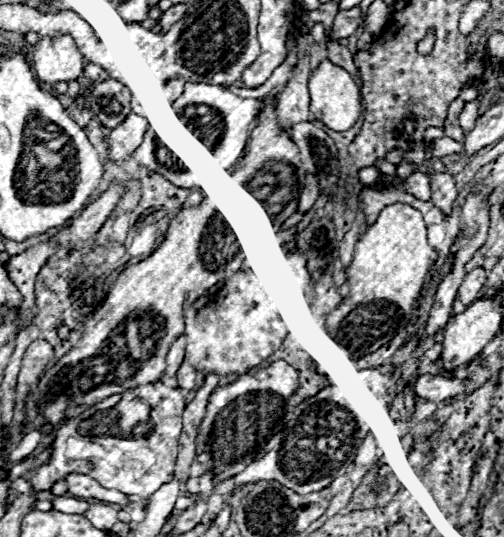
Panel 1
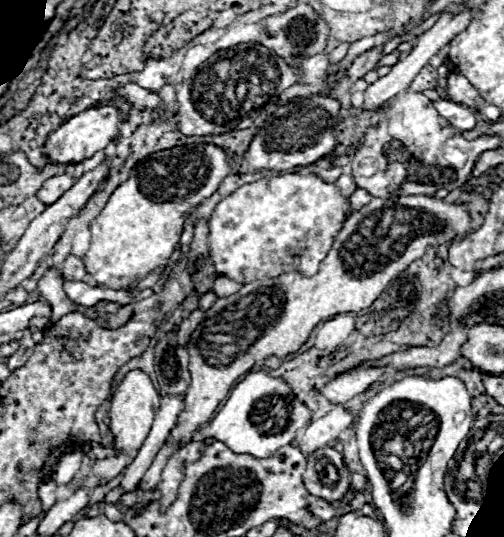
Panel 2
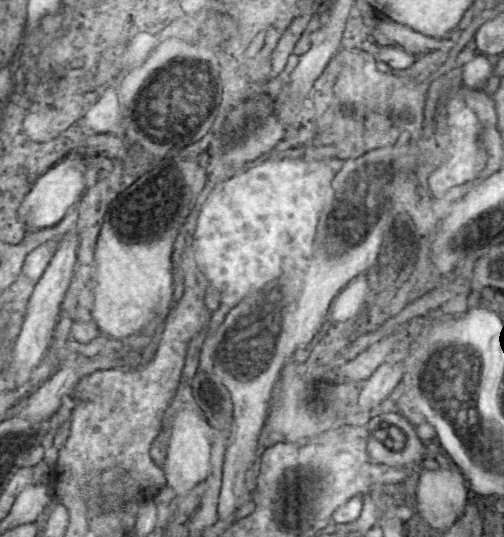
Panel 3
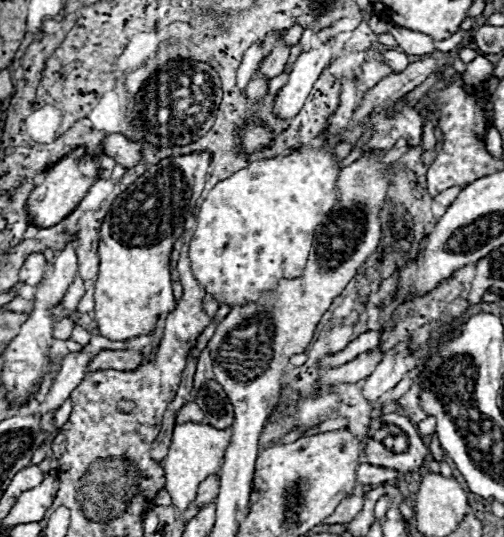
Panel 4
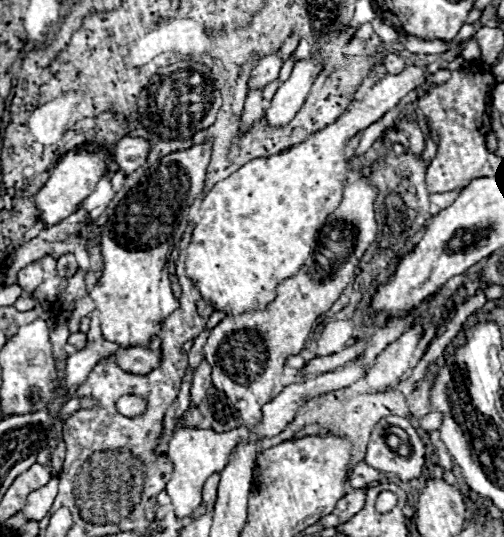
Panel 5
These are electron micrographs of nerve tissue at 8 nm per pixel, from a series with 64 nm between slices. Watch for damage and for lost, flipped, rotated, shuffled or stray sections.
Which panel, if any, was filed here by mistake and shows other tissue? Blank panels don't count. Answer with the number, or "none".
none

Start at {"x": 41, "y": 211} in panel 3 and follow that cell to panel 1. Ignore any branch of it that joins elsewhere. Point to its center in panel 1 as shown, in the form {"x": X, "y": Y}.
{"x": 464, "y": 335}

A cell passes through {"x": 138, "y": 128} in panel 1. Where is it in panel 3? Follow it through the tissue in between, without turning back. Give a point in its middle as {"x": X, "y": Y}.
{"x": 379, "y": 387}

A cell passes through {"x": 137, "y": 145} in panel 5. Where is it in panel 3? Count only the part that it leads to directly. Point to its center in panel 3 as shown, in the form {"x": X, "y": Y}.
{"x": 106, "y": 145}

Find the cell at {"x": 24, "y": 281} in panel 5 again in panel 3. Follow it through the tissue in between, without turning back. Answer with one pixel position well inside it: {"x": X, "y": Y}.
{"x": 37, "y": 262}

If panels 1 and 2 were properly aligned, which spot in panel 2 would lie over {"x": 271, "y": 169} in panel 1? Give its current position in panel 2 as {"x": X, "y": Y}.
{"x": 222, "y": 351}

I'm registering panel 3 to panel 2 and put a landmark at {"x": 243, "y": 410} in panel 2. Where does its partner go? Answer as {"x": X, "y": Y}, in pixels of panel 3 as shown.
{"x": 290, "y": 405}

